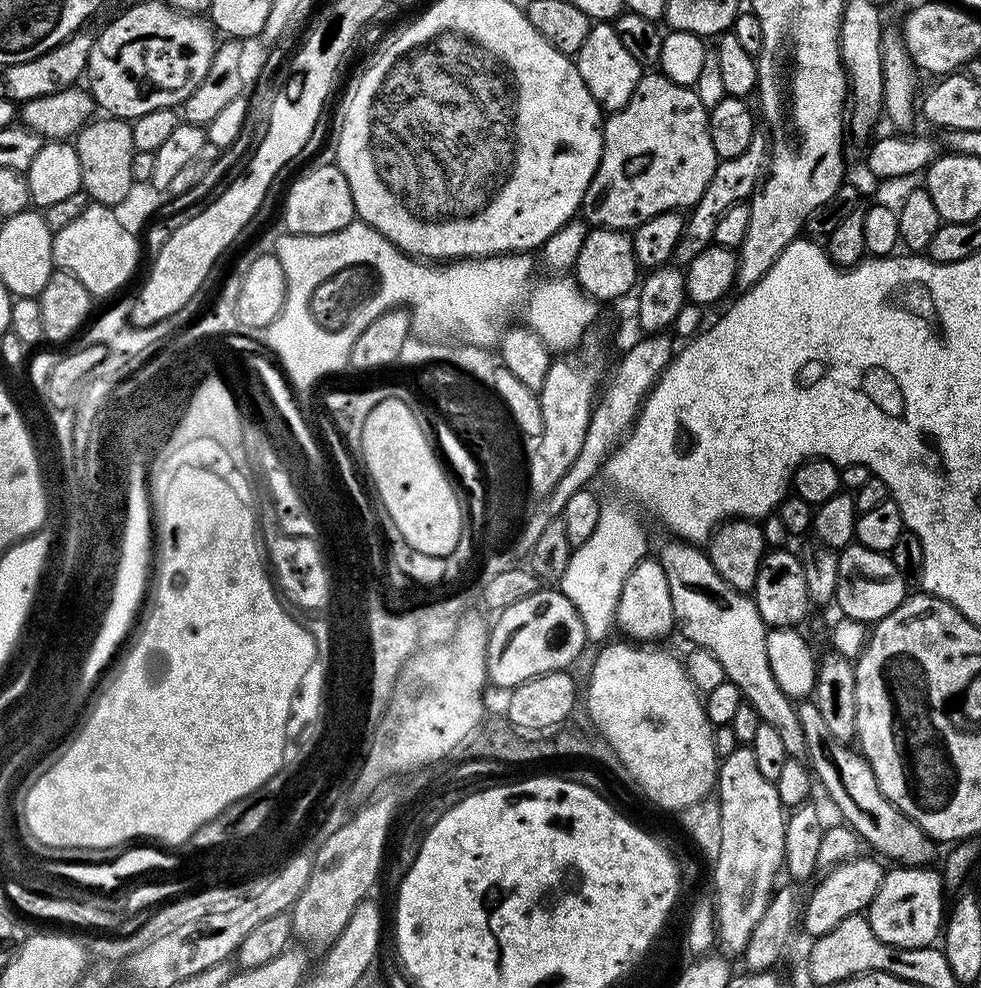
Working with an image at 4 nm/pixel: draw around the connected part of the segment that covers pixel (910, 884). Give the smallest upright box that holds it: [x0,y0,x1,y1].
[866,866,946,948]

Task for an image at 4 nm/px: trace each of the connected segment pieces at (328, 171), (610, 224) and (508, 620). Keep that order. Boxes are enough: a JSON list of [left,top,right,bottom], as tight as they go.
[[284,163,357,236],[580,70,718,232],[488,586,586,690]]

